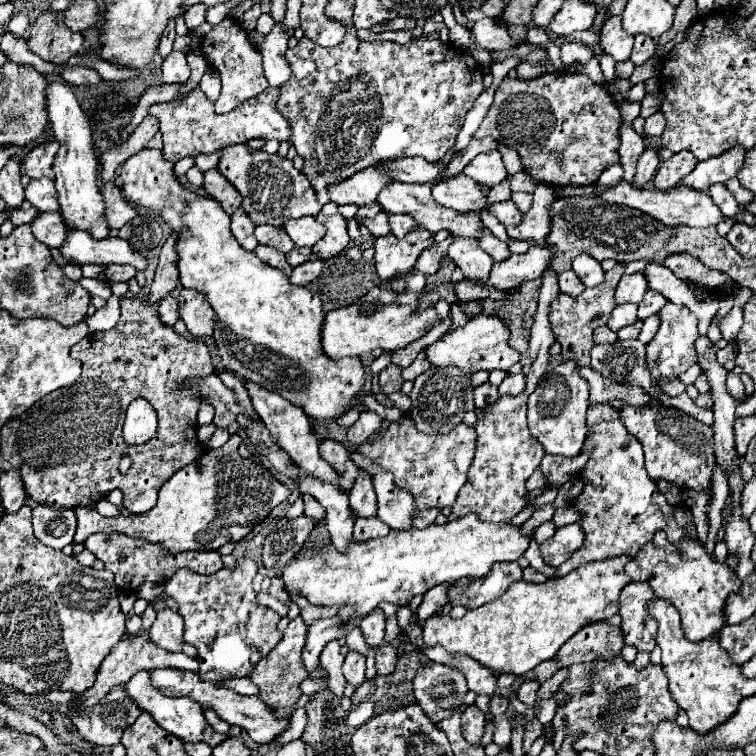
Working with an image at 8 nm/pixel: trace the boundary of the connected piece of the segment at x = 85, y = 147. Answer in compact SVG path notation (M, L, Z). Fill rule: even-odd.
M63 82L47 84L45 102L47 102L53 140L59 142L59 152L53 162L53 172L55 172L55 188L57 188L57 196L59 196L61 214L63 214L67 226L81 228L81 230L89 232L93 238L103 240L109 236L109 228L103 220L99 220L103 214L103 198L97 188L99 158L93 148L89 118L81 110L73 90Z

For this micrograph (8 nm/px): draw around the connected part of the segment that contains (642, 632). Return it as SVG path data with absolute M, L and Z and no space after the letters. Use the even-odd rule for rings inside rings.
M629 582L619 598L619 616L623 640L637 650L651 652L655 646L657 622L647 614L645 604L653 598L653 590L643 582Z

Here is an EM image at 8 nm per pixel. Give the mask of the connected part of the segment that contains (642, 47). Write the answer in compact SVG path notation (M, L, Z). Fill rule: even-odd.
M637 34L635 36L635 46L633 46L633 52L631 52L631 62L635 66L643 64L647 58L651 58L655 52L655 42L649 38L649 36L643 36L643 34Z

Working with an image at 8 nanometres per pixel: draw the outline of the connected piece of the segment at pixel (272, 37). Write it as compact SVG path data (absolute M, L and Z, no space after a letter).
M275 24L269 34L263 36L263 42L259 44L259 52L263 56L263 70L269 86L279 88L283 82L289 80L291 70L285 60L287 52L287 40L289 34L281 24Z

